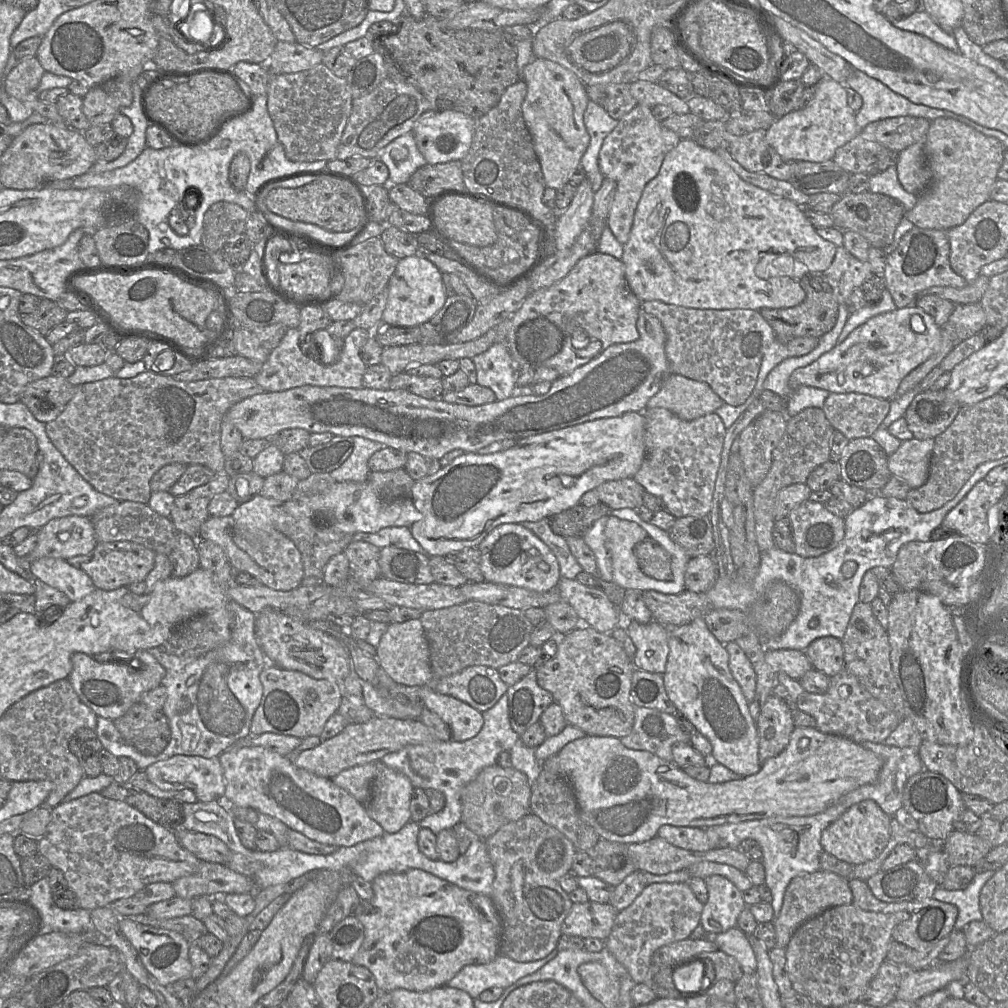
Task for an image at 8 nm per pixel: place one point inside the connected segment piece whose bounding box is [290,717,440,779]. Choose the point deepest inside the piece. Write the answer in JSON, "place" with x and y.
{"place":[357,744]}

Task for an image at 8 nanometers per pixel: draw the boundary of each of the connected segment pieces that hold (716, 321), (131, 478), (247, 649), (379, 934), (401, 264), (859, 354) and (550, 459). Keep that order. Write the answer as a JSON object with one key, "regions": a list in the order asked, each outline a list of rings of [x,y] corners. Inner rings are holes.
{"regions":[[[[659,300],[642,302],[642,309],[657,317],[665,330],[665,354],[670,374],[708,384],[731,406],[745,403],[756,385],[763,355],[776,339],[759,311],[687,308]]],[[[148,371],[142,372],[133,378],[118,378],[112,376],[76,386],[76,392],[63,412],[55,420],[45,424],[46,434],[69,464],[97,491],[115,498],[118,501],[133,501],[148,504],[152,493],[150,480],[153,475],[165,465],[172,463],[181,463],[184,465],[201,464],[211,469],[214,473],[223,473],[225,456],[222,453],[220,444],[223,417],[233,404],[247,397],[262,393],[263,391],[264,389],[256,382],[254,377],[225,377],[199,381],[179,381],[175,380],[172,376],[158,375]]],[[[228,601],[225,606],[231,614],[231,638],[223,646],[199,657],[171,655],[165,652],[161,646],[148,650],[166,671],[161,681],[161,685],[167,690],[167,699],[162,711],[169,721],[171,739],[164,751],[157,756],[145,756],[139,753],[124,742],[112,720],[98,716],[96,734],[104,749],[117,758],[128,757],[132,759],[139,771],[144,771],[151,764],[166,760],[174,755],[201,756],[208,759],[219,757],[239,740],[250,736],[252,718],[263,695],[263,686],[259,675],[269,663],[255,637],[256,614],[235,601]]],[[[409,869],[403,873],[385,872],[378,875],[371,882],[371,885],[373,897],[368,901],[361,901],[353,911],[353,914],[364,926],[364,940],[352,963],[366,967],[373,974],[381,993],[390,993],[400,988],[409,991],[427,991],[445,986],[464,966],[469,964],[487,964],[499,955],[502,922],[490,896],[462,889],[422,869]]],[[[412,255],[399,259],[395,272],[388,282],[388,300],[382,315],[383,325],[412,327],[429,321],[445,304],[442,272],[430,260]]],[[[914,303],[904,308],[879,314],[854,329],[849,336],[830,351],[821,355],[811,364],[797,368],[789,378],[791,391],[799,386],[810,386],[829,391],[830,393],[857,392],[873,397],[891,400],[895,397],[900,382],[918,365],[937,352],[942,342],[942,328],[932,316]]],[[[629,412],[626,414],[623,414],[621,416],[618,417],[609,417],[609,418],[601,418],[601,419],[596,419],[596,420],[592,420],[592,421],[587,421],[581,424],[577,424],[574,426],[570,426],[570,427],[566,427],[566,428],[561,428],[561,429],[557,429],[557,430],[552,430],[552,431],[548,431],[542,434],[537,434],[537,435],[533,435],[533,436],[529,436],[523,439],[520,439],[517,441],[517,444],[508,450],[502,450],[500,452],[496,452],[496,453],[489,453],[489,454],[478,454],[476,452],[464,452],[462,455],[456,457],[450,464],[448,464],[445,467],[442,467],[441,469],[439,469],[437,472],[432,473],[427,475],[426,477],[415,481],[412,489],[411,489],[411,494],[410,494],[410,498],[413,500],[415,507],[417,508],[417,510],[423,515],[422,519],[413,523],[411,525],[411,527],[409,527],[412,536],[415,538],[415,540],[421,545],[421,547],[425,550],[426,554],[431,556],[451,556],[459,551],[461,551],[464,548],[468,548],[468,547],[477,547],[482,540],[497,526],[501,525],[501,524],[507,524],[507,523],[522,523],[522,522],[537,522],[539,520],[542,519],[546,519],[547,517],[557,514],[559,512],[562,512],[564,510],[567,510],[569,508],[572,508],[574,506],[576,506],[577,504],[579,504],[579,501],[581,499],[581,497],[583,496],[584,493],[590,491],[590,490],[594,490],[597,486],[599,486],[600,484],[606,482],[606,481],[611,481],[611,480],[619,480],[619,479],[624,479],[624,478],[633,478],[634,475],[638,472],[638,470],[640,469],[644,457],[645,457],[645,442],[644,442],[644,438],[645,438],[645,417],[644,414],[642,412]],[[564,481],[567,481],[569,483],[569,486],[565,486],[564,485]]]]}

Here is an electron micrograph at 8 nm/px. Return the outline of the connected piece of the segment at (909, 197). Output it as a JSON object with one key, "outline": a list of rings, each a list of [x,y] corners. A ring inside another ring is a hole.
{"outline":[[[896,166],[869,176],[869,191],[890,196],[902,203],[906,212],[911,210],[918,201],[918,197],[907,192],[898,179]]]}

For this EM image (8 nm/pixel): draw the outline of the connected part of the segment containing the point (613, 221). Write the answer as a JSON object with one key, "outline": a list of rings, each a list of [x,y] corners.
{"outline":[[[637,104],[618,120],[617,126],[605,138],[599,152],[599,169],[604,178],[616,182],[616,192],[606,219],[607,227],[624,245],[630,236],[634,213],[646,184],[657,176],[666,154],[681,138],[655,119],[652,108]]]}

